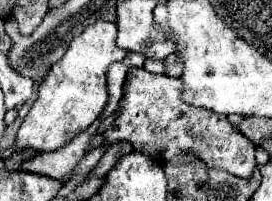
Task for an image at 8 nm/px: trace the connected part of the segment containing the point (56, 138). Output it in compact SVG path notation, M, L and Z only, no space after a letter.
M97 20L87 26L79 36L73 38L65 56L49 70L45 80L39 86L39 96L25 116L19 132L17 146L31 148L35 152L51 152L57 146L69 142L75 134L91 126L93 120L101 114L107 102L107 68L113 62L119 62L127 56L129 50L123 50L115 44L117 24L107 20Z

